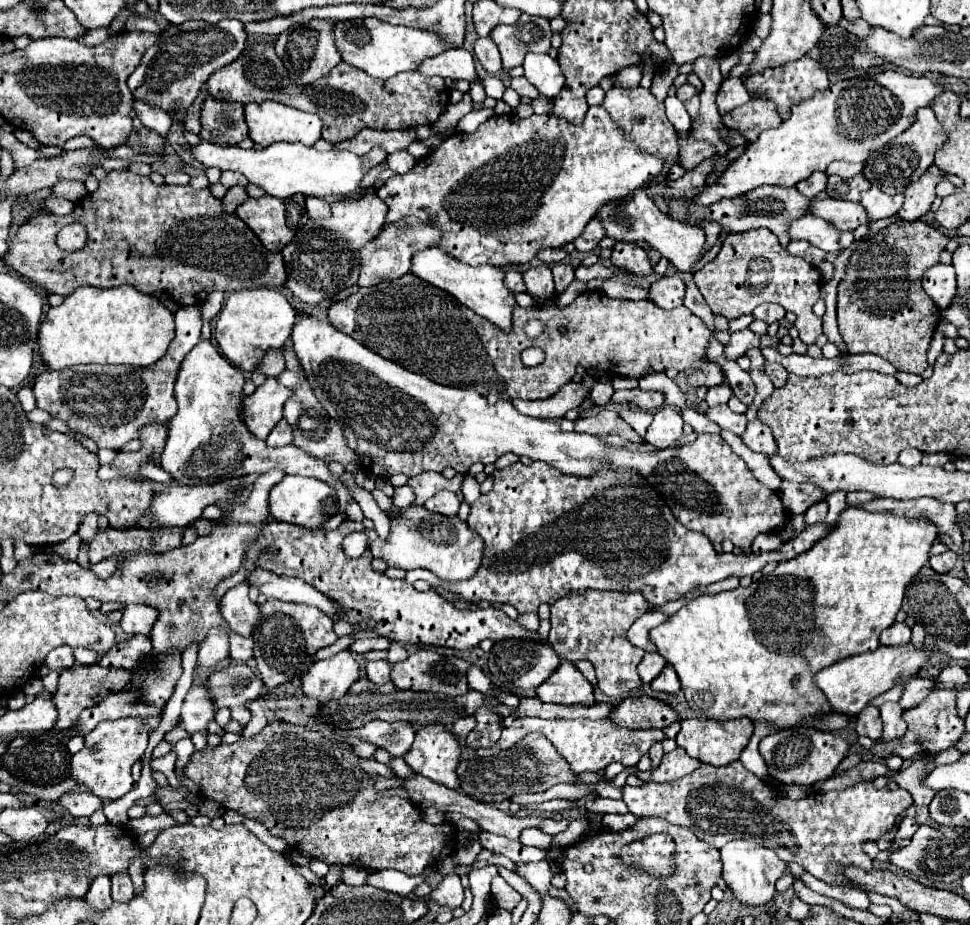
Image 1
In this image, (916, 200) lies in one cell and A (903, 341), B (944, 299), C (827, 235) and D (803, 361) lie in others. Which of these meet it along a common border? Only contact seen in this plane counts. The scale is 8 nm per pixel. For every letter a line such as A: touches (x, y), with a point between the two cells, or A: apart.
A: touches (909, 220)
B: apart
C: apart
D: apart

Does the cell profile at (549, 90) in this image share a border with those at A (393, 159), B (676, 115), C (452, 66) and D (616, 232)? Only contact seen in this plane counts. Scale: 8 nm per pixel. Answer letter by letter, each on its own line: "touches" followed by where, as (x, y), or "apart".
A: apart
B: apart
C: apart
D: apart

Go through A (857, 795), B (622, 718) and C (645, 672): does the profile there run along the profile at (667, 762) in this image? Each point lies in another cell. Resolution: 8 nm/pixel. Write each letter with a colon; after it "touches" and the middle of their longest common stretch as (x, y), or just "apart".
A: touches (673, 780)
B: apart
C: apart

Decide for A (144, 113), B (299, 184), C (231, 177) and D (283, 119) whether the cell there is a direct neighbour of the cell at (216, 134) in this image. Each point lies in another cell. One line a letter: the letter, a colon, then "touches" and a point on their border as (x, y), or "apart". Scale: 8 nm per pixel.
A: apart
B: touches (218, 144)
C: apart
D: touches (246, 121)

